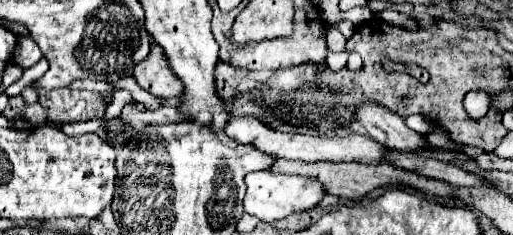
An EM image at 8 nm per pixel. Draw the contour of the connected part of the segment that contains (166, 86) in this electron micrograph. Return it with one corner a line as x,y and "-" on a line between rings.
153,46
149,56
133,66
133,78
143,90
159,98
175,98
183,94
183,82
169,68
163,50
153,50

